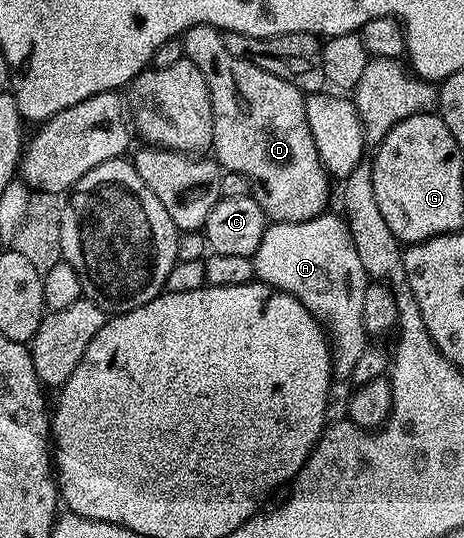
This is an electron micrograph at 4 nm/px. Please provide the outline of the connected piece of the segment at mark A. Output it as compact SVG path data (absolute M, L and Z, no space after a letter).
M321 213L305 222L271 222L265 236L261 236L261 244L253 256L253 261L258 281L305 304L326 328L332 347L332 377L336 383L346 383L351 377L354 365L369 345L369 336L364 328L365 288L369 285L369 275L358 258L357 248L354 247L346 221L340 215L331 213Z

